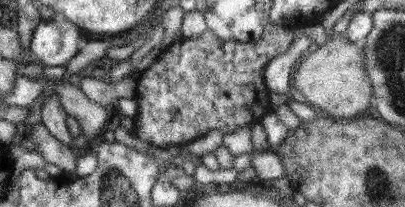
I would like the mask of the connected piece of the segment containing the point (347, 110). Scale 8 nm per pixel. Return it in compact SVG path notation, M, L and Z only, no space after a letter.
M342 33L333 34L324 45L311 48L310 55L298 62L292 75L293 87L321 115L334 119L353 119L357 113L370 107L374 99L363 61L361 44L350 44Z

